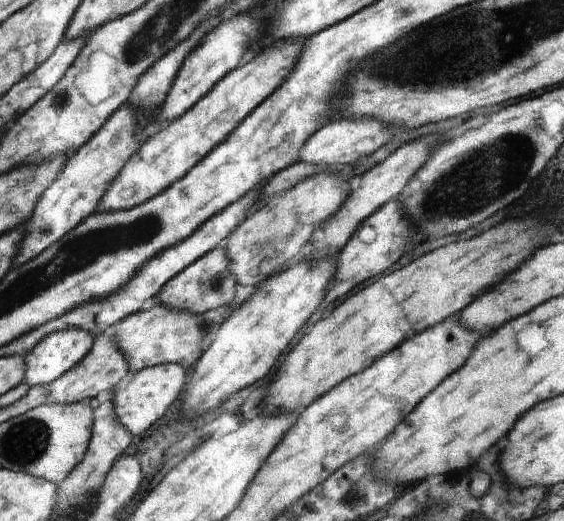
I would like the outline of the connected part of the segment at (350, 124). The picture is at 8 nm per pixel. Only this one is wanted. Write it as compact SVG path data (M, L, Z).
M343 119L331 120L323 124L303 145L301 159L299 161L311 163L311 165L323 165L339 167L345 164L353 165L357 159L377 151L390 137L398 131L393 126L385 125L377 119Z

